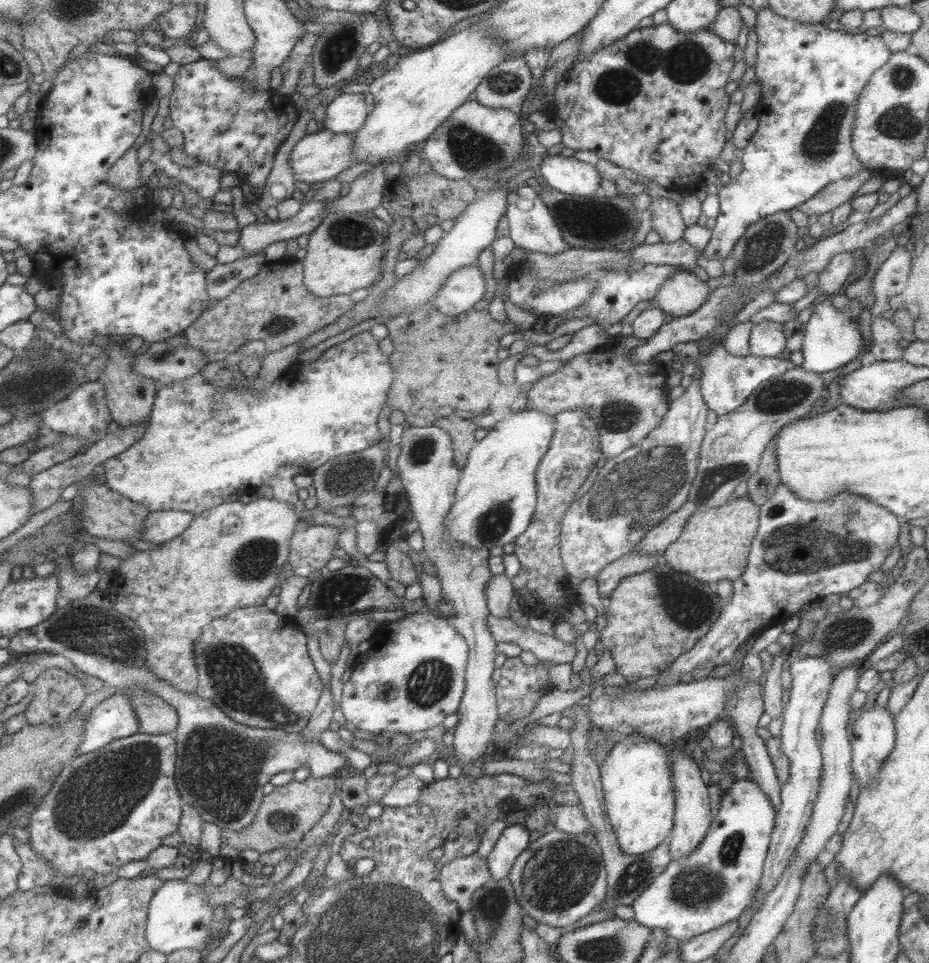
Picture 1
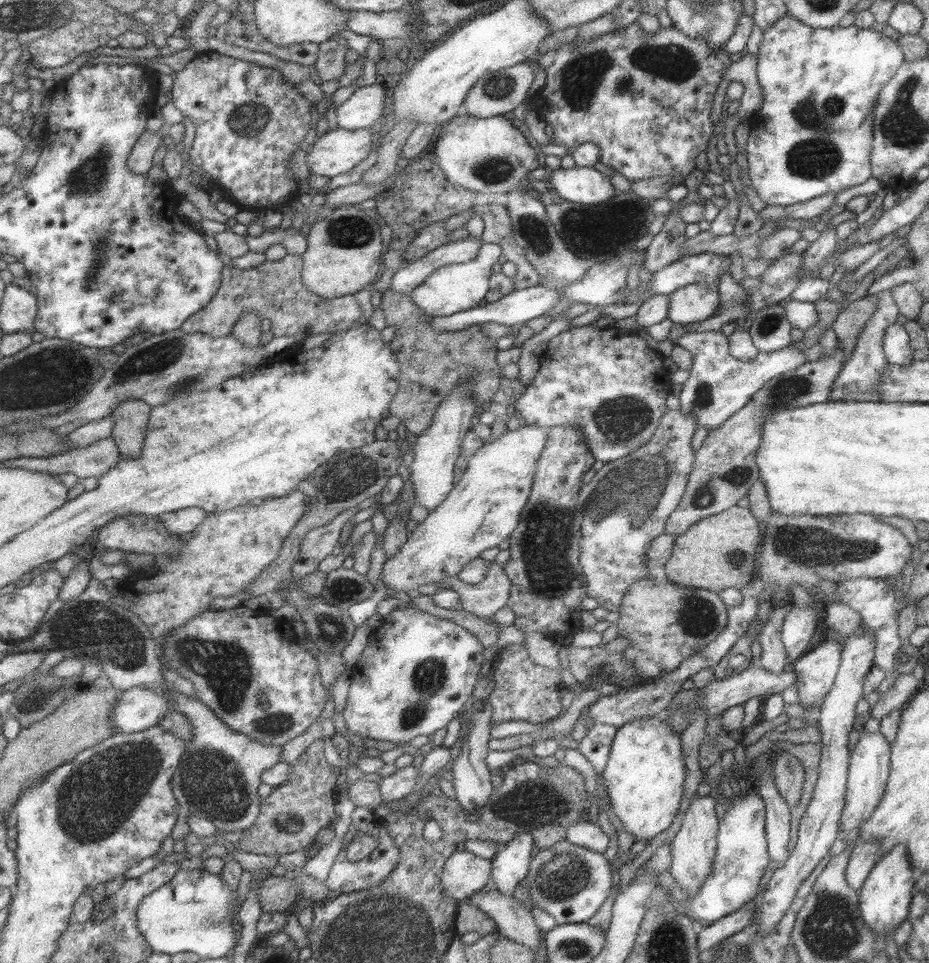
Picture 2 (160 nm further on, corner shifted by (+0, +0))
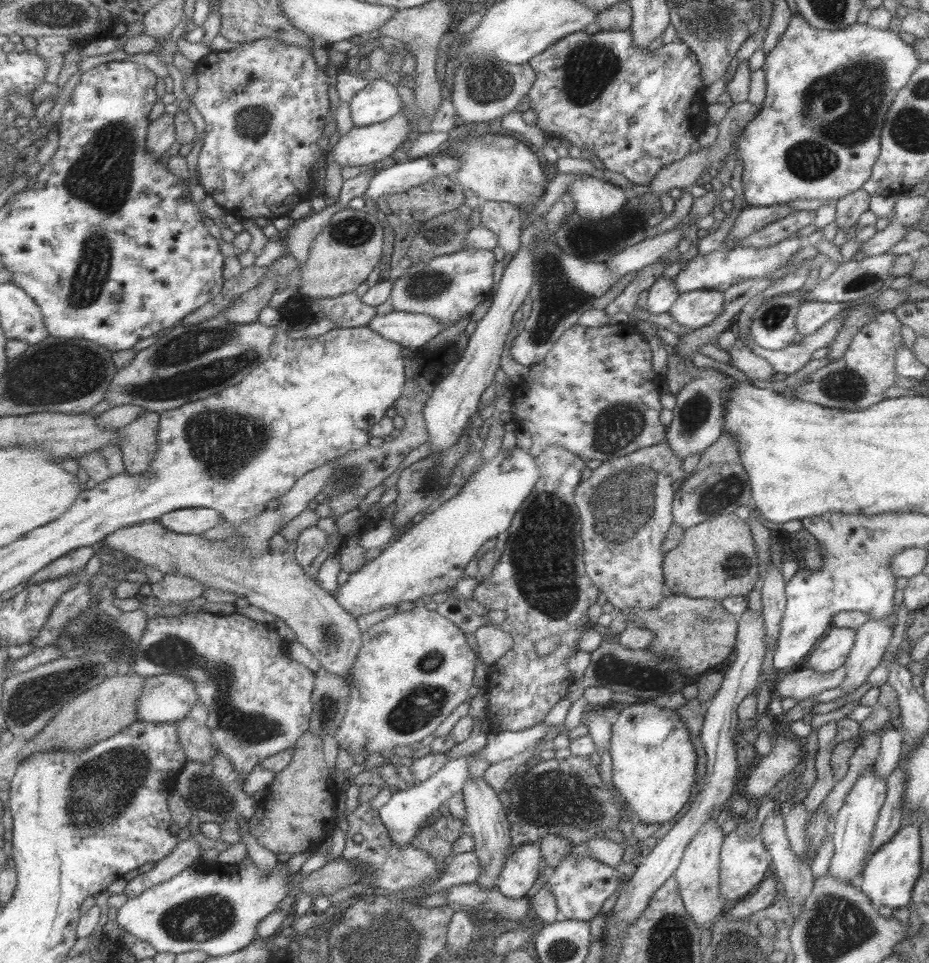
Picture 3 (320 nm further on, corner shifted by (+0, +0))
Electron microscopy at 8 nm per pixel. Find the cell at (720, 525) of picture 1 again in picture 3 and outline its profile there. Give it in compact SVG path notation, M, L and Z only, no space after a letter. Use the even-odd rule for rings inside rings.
M731 513L684 529L681 542L664 553L662 575L666 591L688 598L721 601L728 597L748 597L759 578L758 558L748 524Z

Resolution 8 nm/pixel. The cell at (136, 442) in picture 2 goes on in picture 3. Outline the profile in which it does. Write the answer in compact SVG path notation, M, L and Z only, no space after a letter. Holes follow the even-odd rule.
M147 410L132 424L120 429L120 446L124 452L126 472L145 475L160 450L162 413Z

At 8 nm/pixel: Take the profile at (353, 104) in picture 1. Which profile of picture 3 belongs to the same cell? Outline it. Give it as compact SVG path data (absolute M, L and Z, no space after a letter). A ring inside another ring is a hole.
M372 80L352 100L352 116L355 127L370 126L384 122L401 111L401 98L395 84L389 80Z

